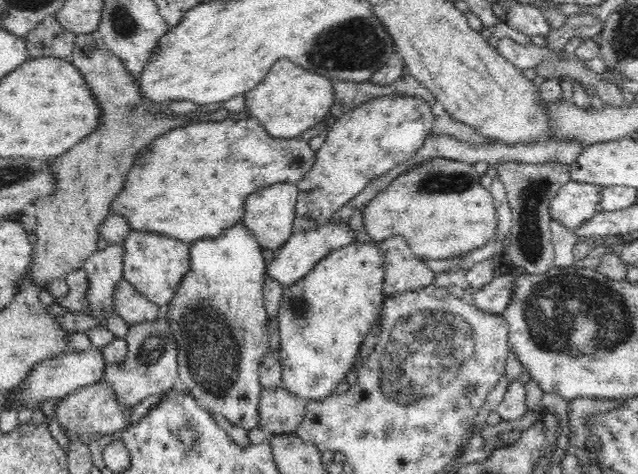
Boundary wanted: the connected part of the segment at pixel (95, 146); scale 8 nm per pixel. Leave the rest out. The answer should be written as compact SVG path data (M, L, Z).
M98 32L77 35L72 54L68 60L76 65L76 69L84 75L86 83L90 85L92 95L100 103L100 118L104 118L104 120L100 122L100 128L94 130L92 136L84 138L84 142L76 144L66 154L60 154L56 158L50 159L53 176L57 178L56 190L54 190L54 194L50 194L46 198L36 200L29 210L38 219L38 224L34 230L37 240L33 244L33 260L31 261L29 276L41 289L46 289L52 280L65 278L68 272L83 268L86 258L98 251L98 240L100 240L98 228L106 220L112 200L122 192L124 180L128 177L130 168L134 164L136 152L142 146L150 144L152 138L156 138L156 136L160 136L160 134L164 134L176 126L186 126L186 124L192 124L197 120L194 117L184 117L183 115L172 117L167 113L152 115L146 109L142 95L138 92L136 79L126 70L121 58L109 50Z

